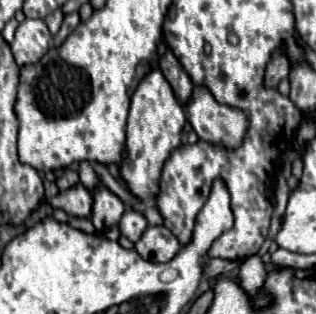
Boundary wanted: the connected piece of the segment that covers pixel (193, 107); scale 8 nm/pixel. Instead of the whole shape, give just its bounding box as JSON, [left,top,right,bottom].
[186,88,250,150]

